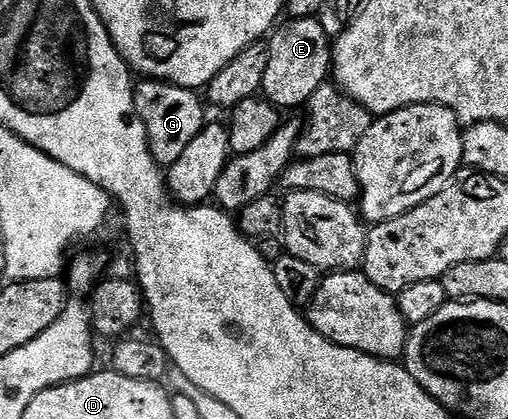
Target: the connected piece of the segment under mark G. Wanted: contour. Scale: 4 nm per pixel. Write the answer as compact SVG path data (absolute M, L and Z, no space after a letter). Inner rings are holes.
M145 78L136 85L133 94L135 110L147 130L151 154L162 169L168 170L172 164L179 162L183 150L187 150L187 145L195 138L195 134L205 128L207 104L202 97L201 101L197 96L200 95L194 89L168 84L165 80Z

